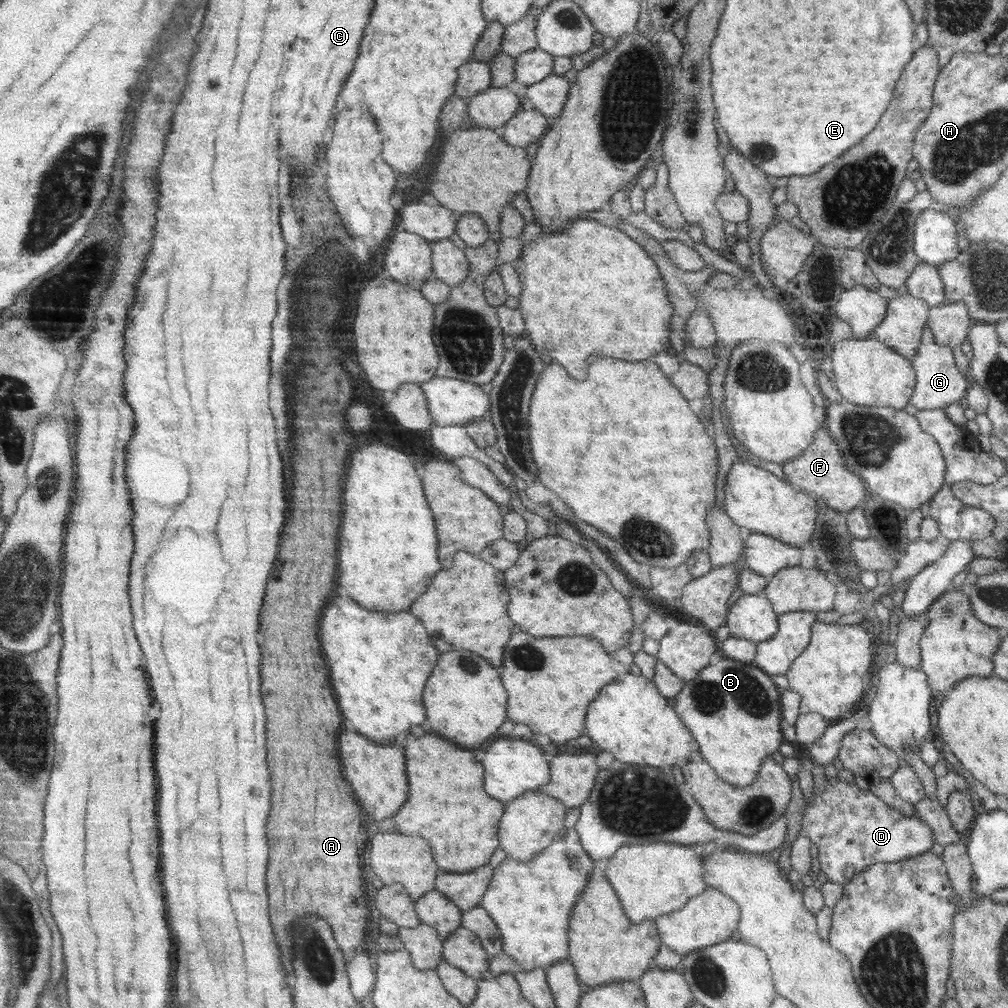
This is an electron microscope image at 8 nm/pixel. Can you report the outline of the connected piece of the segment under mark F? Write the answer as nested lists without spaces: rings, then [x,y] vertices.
[[[819,427],[812,444],[800,456],[782,464],[782,467],[794,488],[822,498],[828,507],[842,514],[869,503],[869,493],[863,480],[845,467],[845,460],[826,427]]]

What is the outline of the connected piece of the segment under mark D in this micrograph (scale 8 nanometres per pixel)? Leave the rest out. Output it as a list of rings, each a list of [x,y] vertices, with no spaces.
[[[838,777],[827,778],[824,791],[815,793],[812,801],[806,803],[799,836],[818,844],[820,869],[828,881],[841,885],[871,864],[918,856],[928,852],[934,844],[932,829],[924,821],[916,816],[904,816],[871,790],[864,791]]]

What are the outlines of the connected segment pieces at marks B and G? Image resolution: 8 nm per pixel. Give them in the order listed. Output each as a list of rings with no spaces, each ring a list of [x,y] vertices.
[[[722,656],[710,668],[704,668],[697,680],[686,681],[684,691],[680,697],[676,697],[674,708],[695,734],[703,760],[712,765],[717,775],[728,781],[728,784],[742,787],[756,782],[763,760],[774,754],[782,744],[784,724],[779,695],[781,690],[770,677],[755,664]]]
[[[926,326],[923,329],[920,346],[910,364],[916,373],[915,389],[909,400],[912,406],[928,410],[944,409],[952,403],[964,403],[966,389],[971,383],[969,377],[956,367],[951,348],[936,344],[930,327]]]

